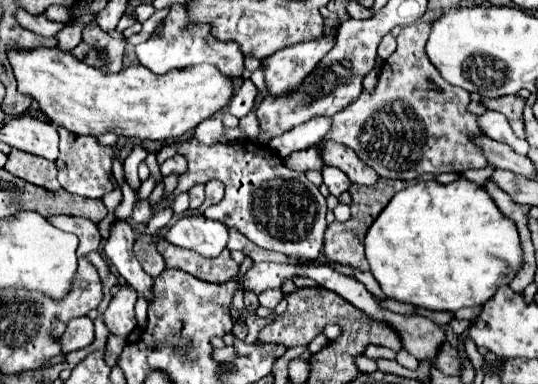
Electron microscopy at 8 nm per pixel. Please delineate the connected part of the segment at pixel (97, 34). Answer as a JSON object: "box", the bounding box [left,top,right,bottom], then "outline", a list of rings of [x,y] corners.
{"box":[72,23,126,71],"outline":[[[96,23],[86,25],[82,33],[82,43],[72,49],[88,65],[96,65],[104,71],[120,71],[126,41],[120,37],[110,37]]]}

